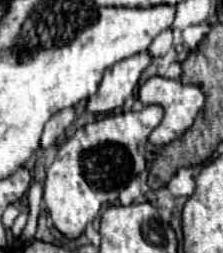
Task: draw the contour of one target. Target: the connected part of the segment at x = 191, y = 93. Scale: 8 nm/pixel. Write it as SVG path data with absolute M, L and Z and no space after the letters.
M149 78L141 88L139 88L139 100L149 106L149 104L157 104L165 110L163 114L163 120L161 124L151 132L149 136L149 142L155 144L155 146L165 146L169 142L173 142L175 138L181 138L189 128L191 124L195 122L197 114L201 112L203 108L203 92L197 88L197 86L185 86L181 84L181 80L167 80L167 78Z

